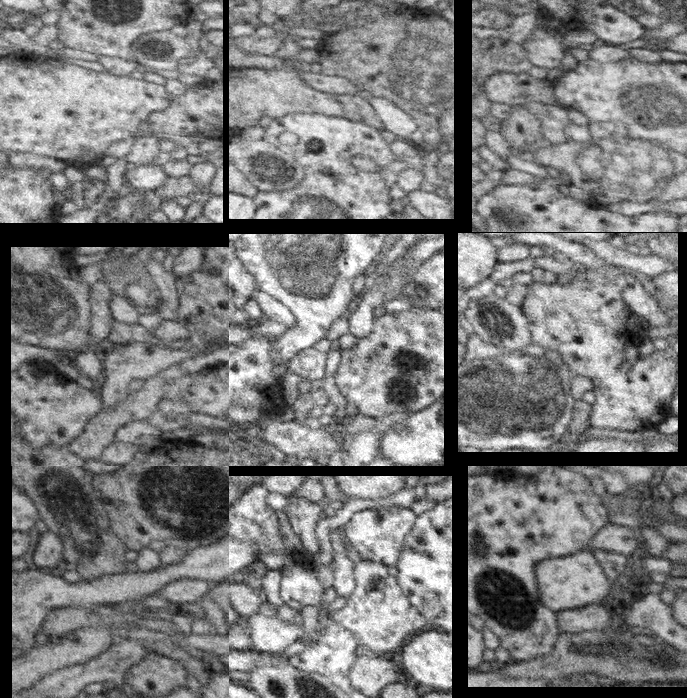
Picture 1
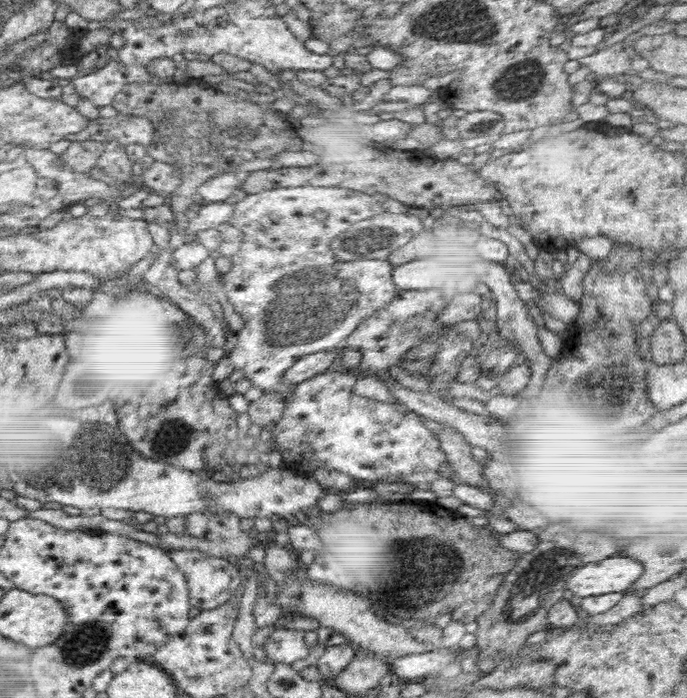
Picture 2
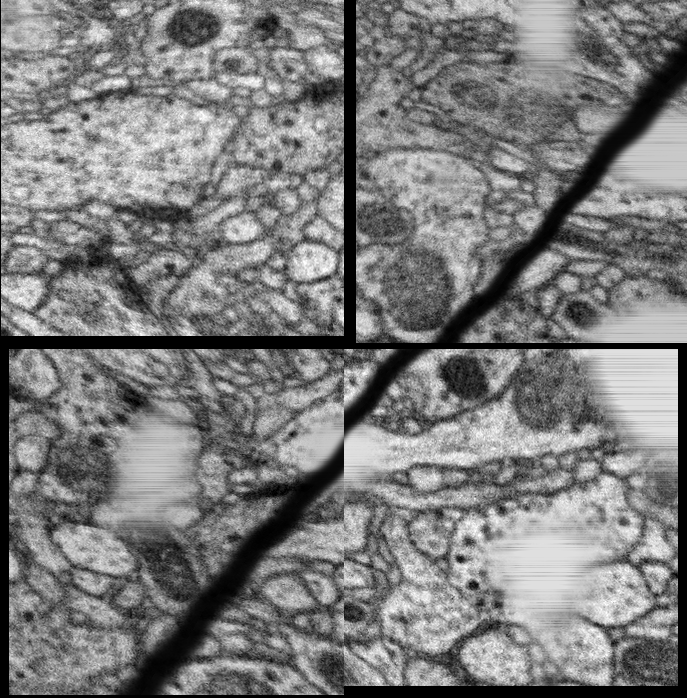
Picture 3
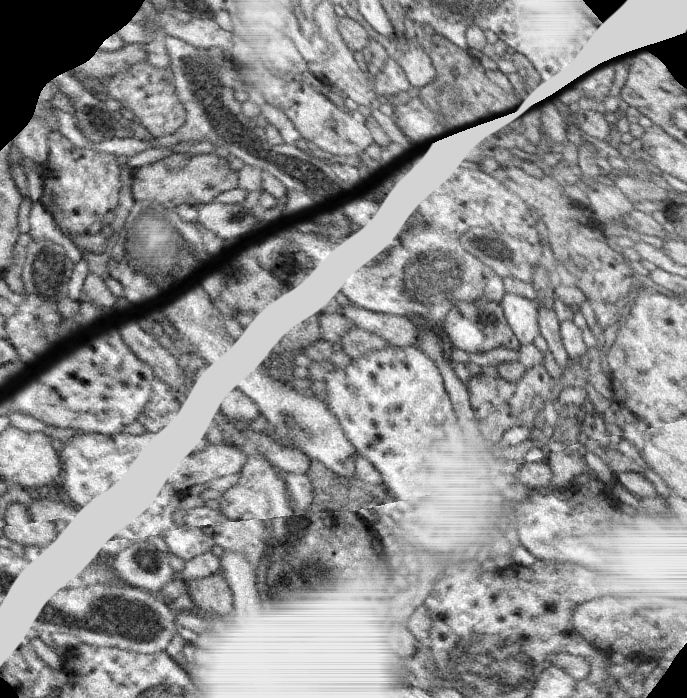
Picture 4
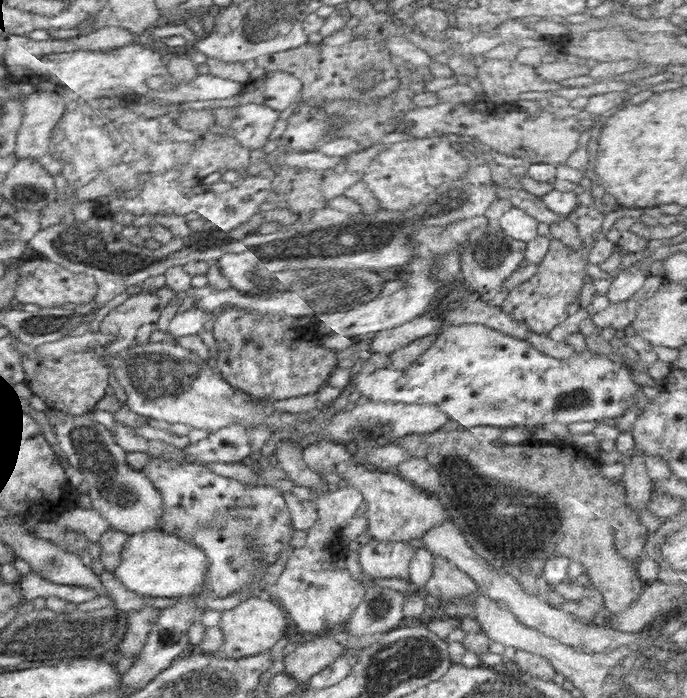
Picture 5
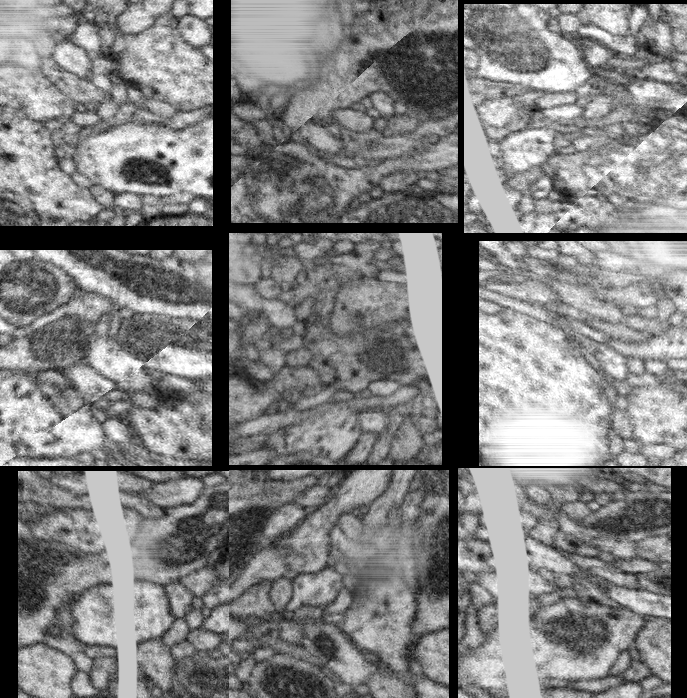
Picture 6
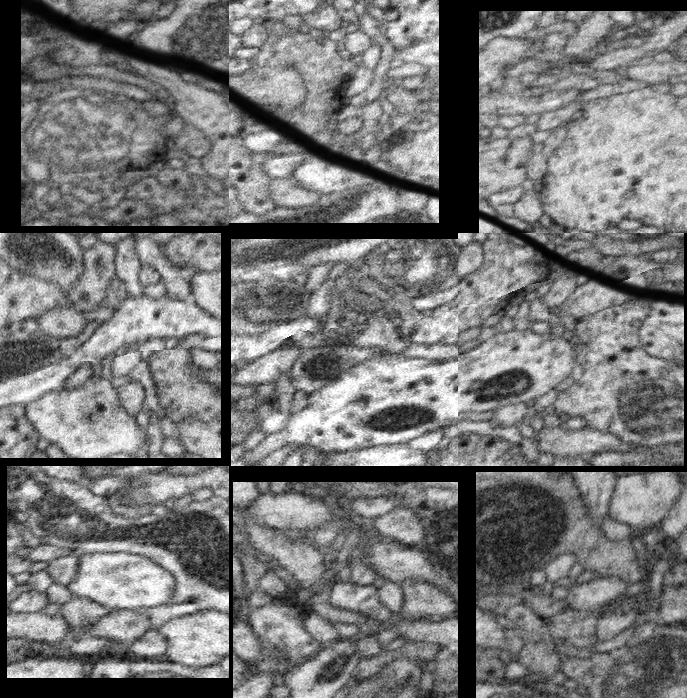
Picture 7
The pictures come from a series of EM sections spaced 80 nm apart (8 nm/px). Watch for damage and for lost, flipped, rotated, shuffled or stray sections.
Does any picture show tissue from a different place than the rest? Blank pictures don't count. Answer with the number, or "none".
none

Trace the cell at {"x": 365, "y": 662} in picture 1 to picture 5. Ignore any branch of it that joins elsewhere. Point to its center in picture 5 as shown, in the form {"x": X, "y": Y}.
{"x": 303, "y": 660}

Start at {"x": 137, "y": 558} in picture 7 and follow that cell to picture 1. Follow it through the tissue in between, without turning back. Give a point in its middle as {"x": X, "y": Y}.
{"x": 570, "y": 584}

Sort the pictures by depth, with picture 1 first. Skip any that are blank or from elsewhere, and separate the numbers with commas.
1, 2, 3, 4, 5, 6, 7

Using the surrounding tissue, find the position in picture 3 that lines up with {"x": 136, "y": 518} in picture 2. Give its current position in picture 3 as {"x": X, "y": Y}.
{"x": 502, "y": 470}

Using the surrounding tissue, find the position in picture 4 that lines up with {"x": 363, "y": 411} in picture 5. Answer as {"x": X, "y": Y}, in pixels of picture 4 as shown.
{"x": 305, "y": 408}

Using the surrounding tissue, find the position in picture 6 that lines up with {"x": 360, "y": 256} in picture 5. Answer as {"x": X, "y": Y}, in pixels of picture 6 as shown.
{"x": 148, "y": 301}

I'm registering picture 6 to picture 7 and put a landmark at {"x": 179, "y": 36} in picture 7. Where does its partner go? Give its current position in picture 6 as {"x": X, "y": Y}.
{"x": 542, "y": 49}

